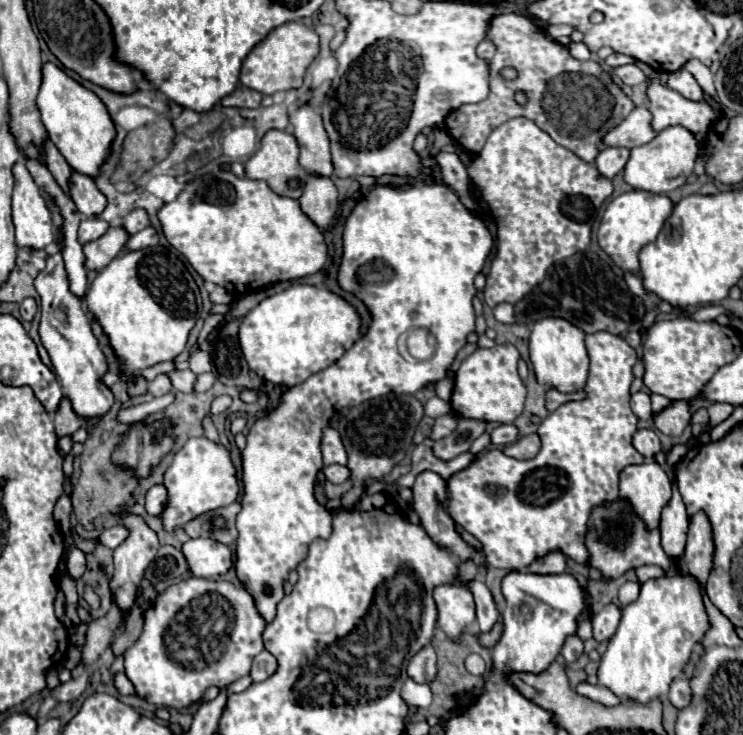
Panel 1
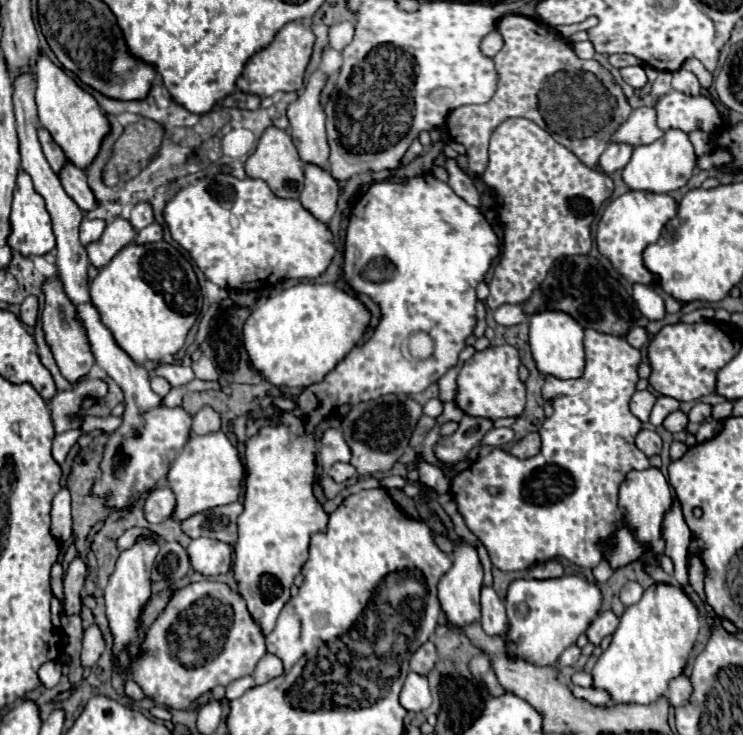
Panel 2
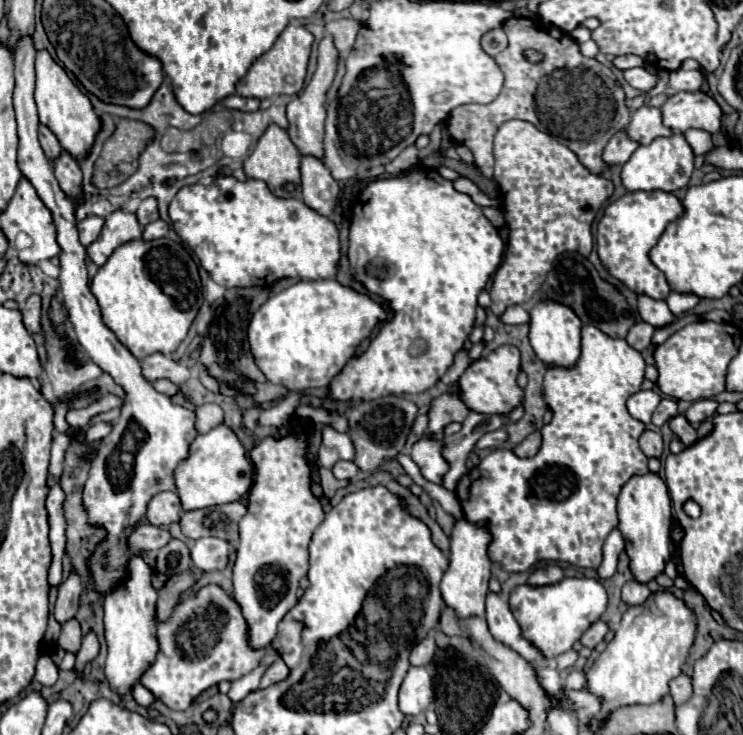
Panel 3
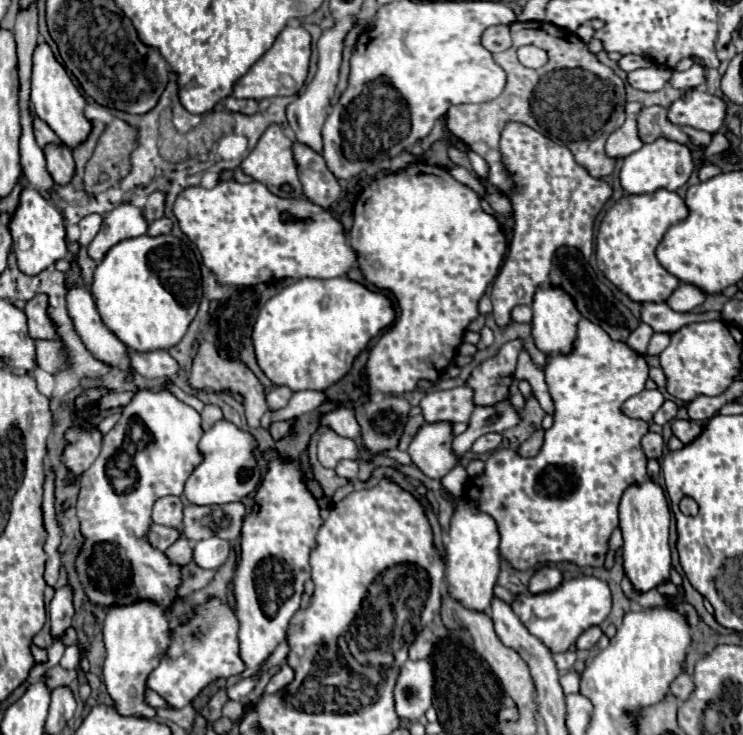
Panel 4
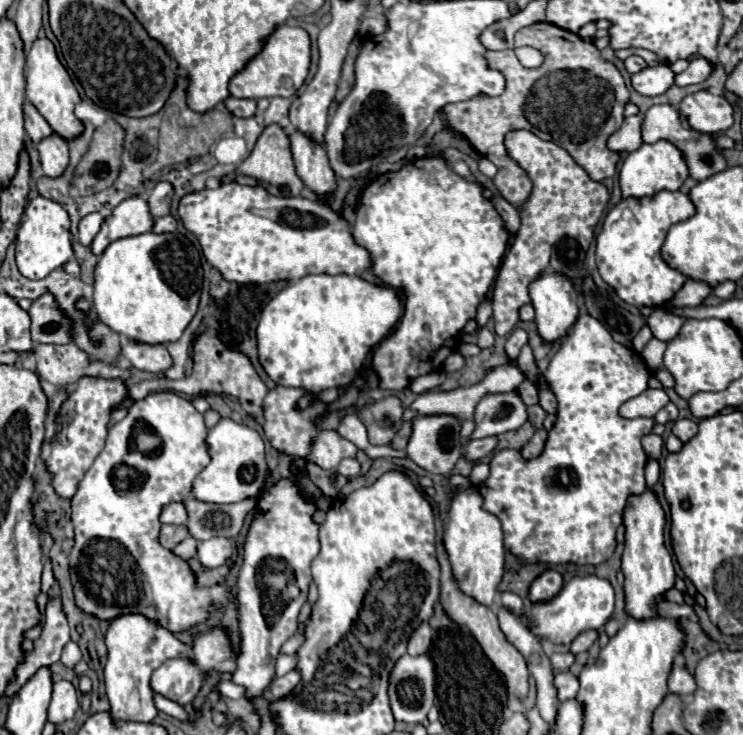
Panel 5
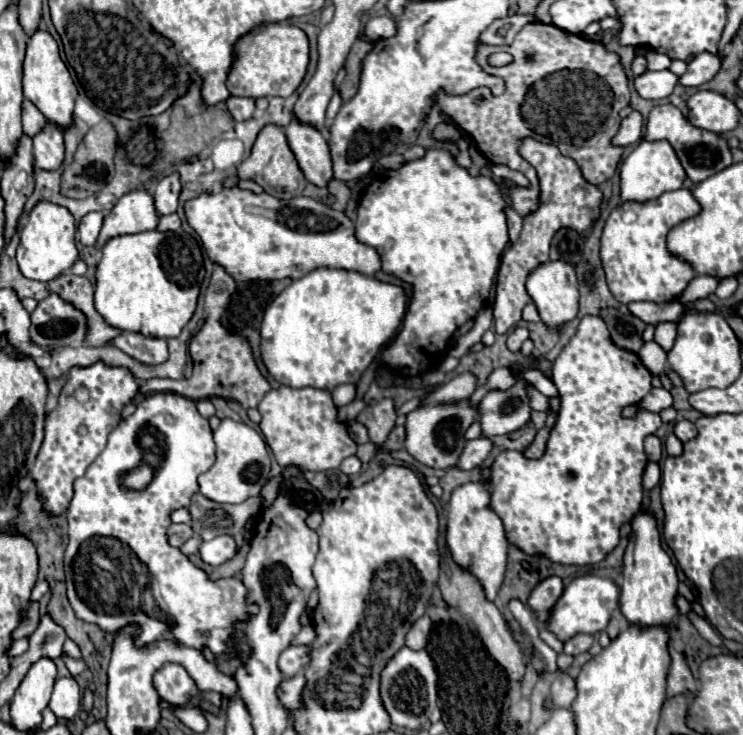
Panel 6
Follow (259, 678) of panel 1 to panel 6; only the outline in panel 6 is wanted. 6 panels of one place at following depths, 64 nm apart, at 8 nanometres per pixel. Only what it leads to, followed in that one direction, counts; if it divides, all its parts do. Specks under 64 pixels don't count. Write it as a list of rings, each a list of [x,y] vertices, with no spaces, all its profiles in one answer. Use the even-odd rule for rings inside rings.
[[[302,674],[292,676],[292,678],[288,678],[288,680],[284,680],[284,682],[280,684],[278,696],[280,696],[280,702],[282,702],[288,710],[300,710],[300,708],[304,708],[304,702],[302,702],[304,684],[306,684],[306,678],[304,678]]]

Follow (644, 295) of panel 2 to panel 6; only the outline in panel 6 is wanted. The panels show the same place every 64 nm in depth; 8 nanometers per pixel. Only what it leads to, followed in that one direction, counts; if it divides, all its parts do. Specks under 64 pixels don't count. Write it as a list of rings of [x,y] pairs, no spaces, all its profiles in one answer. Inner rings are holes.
[[[660,322],[660,324],[656,324],[656,338],[654,338],[654,342],[664,352],[672,350],[674,338],[676,338],[676,324],[674,322]]]

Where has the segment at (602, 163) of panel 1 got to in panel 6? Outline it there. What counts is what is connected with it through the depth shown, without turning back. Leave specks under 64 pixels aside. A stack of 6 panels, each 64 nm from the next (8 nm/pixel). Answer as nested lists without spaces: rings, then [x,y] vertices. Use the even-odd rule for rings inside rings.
[[[632,110],[632,112],[622,120],[620,130],[618,130],[618,134],[614,136],[612,144],[616,144],[616,146],[630,146],[630,144],[638,142],[638,140],[640,140],[640,134],[642,134],[642,124],[644,124],[642,114],[640,114],[638,110]]]

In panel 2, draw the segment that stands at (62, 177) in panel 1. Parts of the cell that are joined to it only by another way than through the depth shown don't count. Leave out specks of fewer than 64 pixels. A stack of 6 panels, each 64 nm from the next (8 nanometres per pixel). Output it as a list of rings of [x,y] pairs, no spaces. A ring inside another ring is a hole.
[[[38,128],[38,140],[42,144],[44,156],[46,156],[48,164],[52,166],[52,170],[54,172],[60,172],[60,168],[64,166],[64,160],[66,160],[62,148],[52,140],[52,136],[50,136],[50,132],[46,128]]]

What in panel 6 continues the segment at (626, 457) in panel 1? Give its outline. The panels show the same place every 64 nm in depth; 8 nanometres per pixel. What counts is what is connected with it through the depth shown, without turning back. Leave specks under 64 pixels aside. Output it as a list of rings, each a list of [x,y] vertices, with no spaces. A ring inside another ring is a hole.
[[[584,316],[578,332],[554,360],[552,380],[560,392],[560,410],[546,452],[538,460],[528,460],[522,452],[502,452],[492,464],[494,492],[490,506],[502,518],[510,544],[526,554],[542,554],[560,564],[594,566],[618,546],[620,526],[638,514],[644,498],[642,472],[648,462],[644,438],[654,434],[662,424],[660,414],[640,408],[640,400],[652,390],[652,374],[638,354],[622,350],[610,340],[602,318]],[[632,404],[636,406],[636,414],[624,418],[622,410]]]

